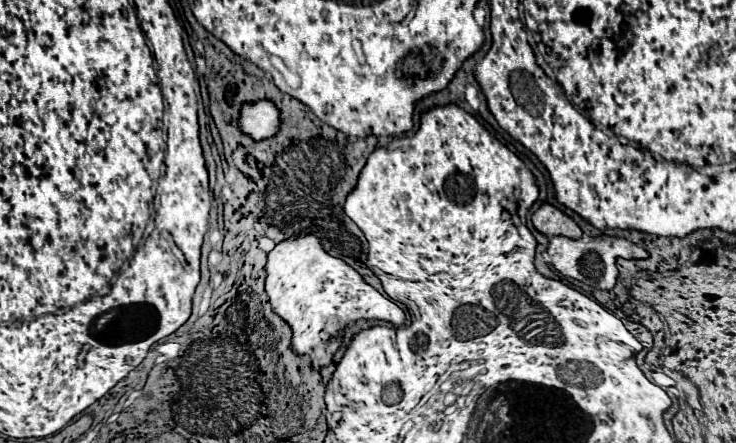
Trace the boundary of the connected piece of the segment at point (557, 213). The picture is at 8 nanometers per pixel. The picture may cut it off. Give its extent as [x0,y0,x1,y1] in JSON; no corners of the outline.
[531,204,581,238]

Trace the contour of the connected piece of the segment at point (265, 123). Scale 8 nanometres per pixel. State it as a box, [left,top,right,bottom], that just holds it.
[239,100,281,140]

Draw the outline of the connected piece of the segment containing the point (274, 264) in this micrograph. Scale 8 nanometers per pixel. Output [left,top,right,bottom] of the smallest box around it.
[265,230,407,370]

